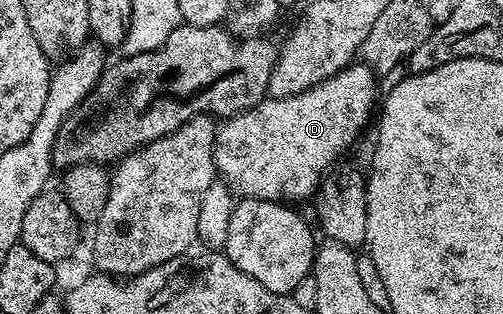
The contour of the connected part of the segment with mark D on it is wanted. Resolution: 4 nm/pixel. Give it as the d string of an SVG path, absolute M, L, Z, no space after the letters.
M351 62L334 75L327 75L296 96L263 98L247 112L229 117L223 123L226 125L223 128L221 125L214 137L214 167L220 180L223 180L238 198L294 202L290 200L313 197L328 170L335 167L334 159L344 155L357 142L370 111L373 108L375 111L379 96L374 76L376 77L375 69L369 64Z

